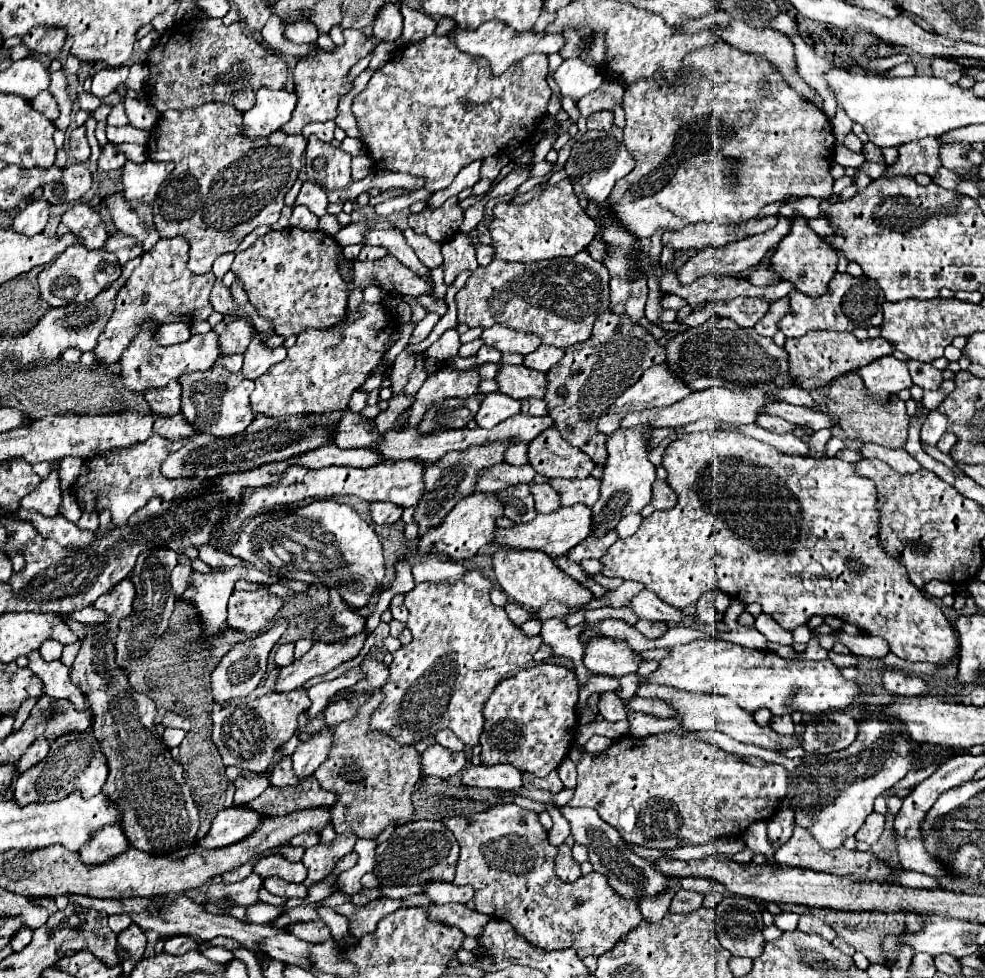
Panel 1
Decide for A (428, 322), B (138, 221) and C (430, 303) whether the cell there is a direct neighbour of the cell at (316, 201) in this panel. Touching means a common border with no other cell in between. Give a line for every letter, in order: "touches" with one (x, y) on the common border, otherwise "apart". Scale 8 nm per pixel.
A: apart
B: apart
C: apart

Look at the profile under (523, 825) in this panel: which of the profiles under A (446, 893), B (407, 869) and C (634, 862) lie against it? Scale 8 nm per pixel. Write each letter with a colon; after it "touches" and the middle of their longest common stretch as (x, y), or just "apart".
A: touches (464, 885)
B: touches (458, 846)
C: touches (613, 888)

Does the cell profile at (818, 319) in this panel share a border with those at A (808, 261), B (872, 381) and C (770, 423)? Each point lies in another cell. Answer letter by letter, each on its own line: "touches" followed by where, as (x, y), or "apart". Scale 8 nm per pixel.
A: touches (821, 294)
B: apart
C: apart

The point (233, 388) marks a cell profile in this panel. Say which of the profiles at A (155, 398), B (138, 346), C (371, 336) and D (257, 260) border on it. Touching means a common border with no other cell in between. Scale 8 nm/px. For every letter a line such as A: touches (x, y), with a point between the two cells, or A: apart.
A: touches (181, 394)
B: touches (194, 371)
C: touches (250, 399)
D: apart

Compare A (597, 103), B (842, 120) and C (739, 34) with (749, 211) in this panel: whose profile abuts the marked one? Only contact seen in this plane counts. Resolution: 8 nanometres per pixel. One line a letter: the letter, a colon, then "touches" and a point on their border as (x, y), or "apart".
A: touches (622, 97)
B: touches (832, 131)
C: touches (773, 65)

